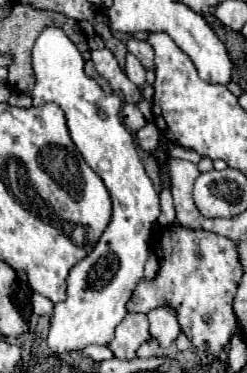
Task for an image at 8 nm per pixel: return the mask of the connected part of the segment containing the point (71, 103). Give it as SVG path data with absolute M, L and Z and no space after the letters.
M45 27L41 31L33 45L31 61L35 73L35 89L31 91L33 105L55 103L63 109L75 147L103 179L113 201L111 223L95 249L71 269L67 277L67 299L55 305L51 317L47 345L55 353L81 351L89 343L107 345L115 335L115 327L127 315L127 303L135 285L143 279L143 267L149 259L153 225L161 215L159 193L145 173L133 135L119 117L123 99L115 93L107 95L95 79L85 75L85 59L61 27Z

